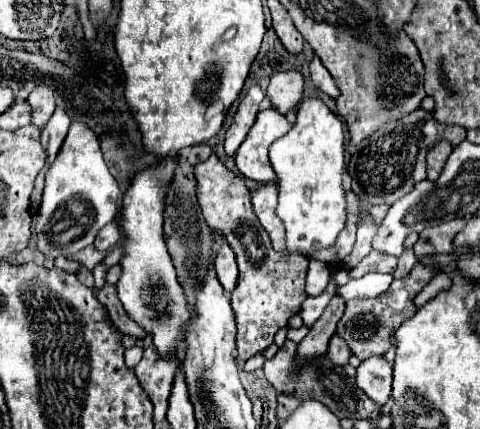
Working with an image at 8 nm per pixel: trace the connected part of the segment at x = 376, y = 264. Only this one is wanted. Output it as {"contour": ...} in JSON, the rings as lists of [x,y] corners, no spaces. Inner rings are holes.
{"contour":[[[373,250],[371,254],[367,254],[367,256],[357,264],[357,268],[349,270],[349,278],[351,278],[351,280],[357,280],[357,278],[363,278],[363,276],[369,274],[369,272],[389,272],[389,274],[393,274],[393,272],[395,272],[395,266],[397,266],[397,258]]]}

